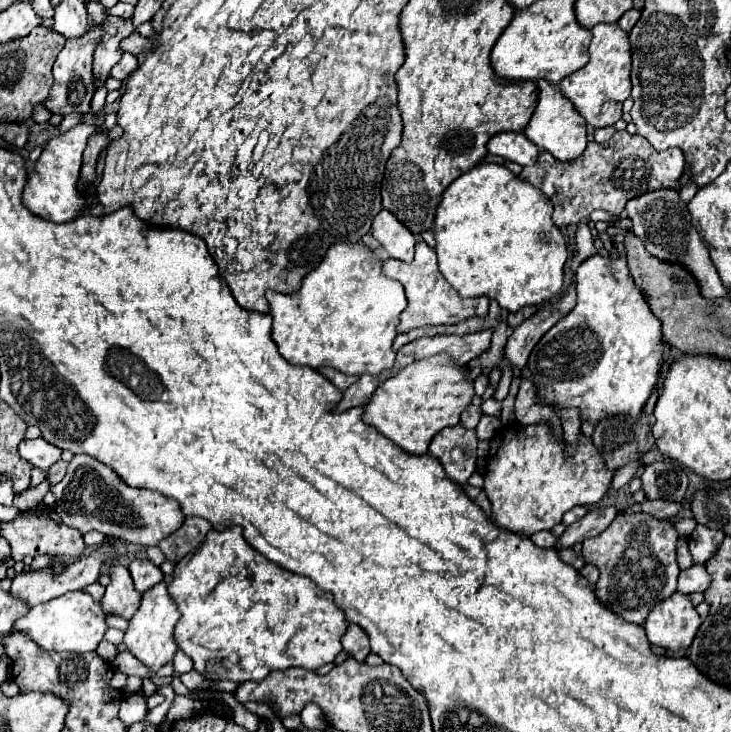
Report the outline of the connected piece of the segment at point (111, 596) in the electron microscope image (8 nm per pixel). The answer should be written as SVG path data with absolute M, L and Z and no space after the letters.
M114 565L110 569L110 577L112 577L112 583L106 587L106 595L100 601L100 605L106 613L118 615L130 621L140 605L142 595L134 589L132 577L124 565Z

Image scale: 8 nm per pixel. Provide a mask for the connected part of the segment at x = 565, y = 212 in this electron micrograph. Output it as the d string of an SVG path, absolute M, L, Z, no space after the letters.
M618 131L604 143L588 143L586 151L574 161L558 161L548 151L540 151L536 165L524 167L520 179L540 189L554 205L554 223L576 225L594 209L604 209L618 217L626 201L654 189L678 189L678 177L684 171L684 155L676 149L656 151L642 135Z

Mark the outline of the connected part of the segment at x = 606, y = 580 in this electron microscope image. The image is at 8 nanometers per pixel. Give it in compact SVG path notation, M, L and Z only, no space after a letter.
M618 515L604 533L584 539L582 557L600 571L596 583L596 599L612 613L628 623L642 625L656 607L676 591L678 563L676 563L678 533L670 521L660 521L652 515Z

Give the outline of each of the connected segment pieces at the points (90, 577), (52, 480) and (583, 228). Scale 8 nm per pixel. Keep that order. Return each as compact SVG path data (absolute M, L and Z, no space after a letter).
M106 539L96 551L92 551L90 555L82 557L82 559L76 559L68 565L62 567L60 573L52 571L52 567L44 567L44 569L30 569L30 571L24 571L24 573L18 573L14 579L12 579L12 587L10 587L10 595L12 597L18 597L20 601L24 601L28 607L34 607L34 605L40 605L40 603L46 603L50 599L56 599L68 591L74 591L74 589L84 589L92 583L98 581L100 577L100 567L108 561L108 557L114 553L114 545L110 543L110 539Z
M56 461L50 469L48 469L48 473L46 473L46 481L50 483L50 485L56 485L62 477L64 477L64 473L66 473L66 467L68 467L68 463L66 461Z
M582 223L576 231L576 245L578 245L578 251L574 255L574 261L572 261L572 269L576 269L586 257L594 255L596 253L596 247L594 247L594 241L592 241L592 235L590 235L590 229L586 223Z

